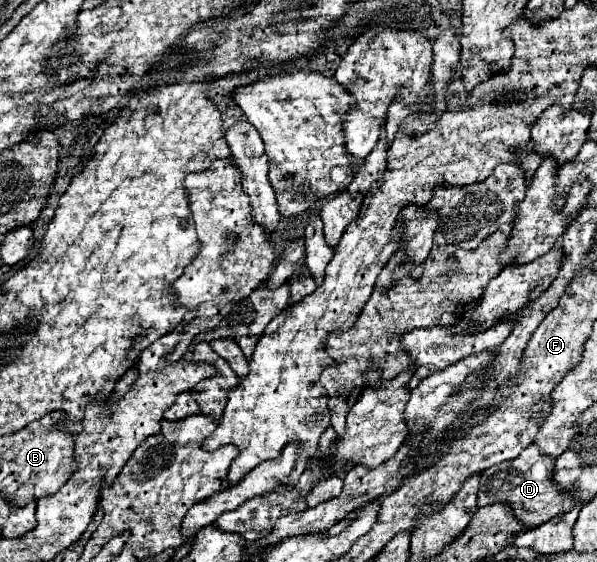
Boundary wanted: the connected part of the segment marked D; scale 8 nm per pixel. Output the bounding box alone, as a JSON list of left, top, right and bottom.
[478,443,576,527]

